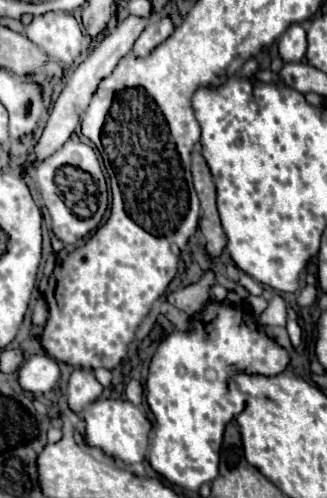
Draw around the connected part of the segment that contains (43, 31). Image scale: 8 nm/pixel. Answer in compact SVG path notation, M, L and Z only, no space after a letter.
M46 12L36 16L26 26L26 36L52 58L66 64L72 64L85 47L82 32L72 14Z

